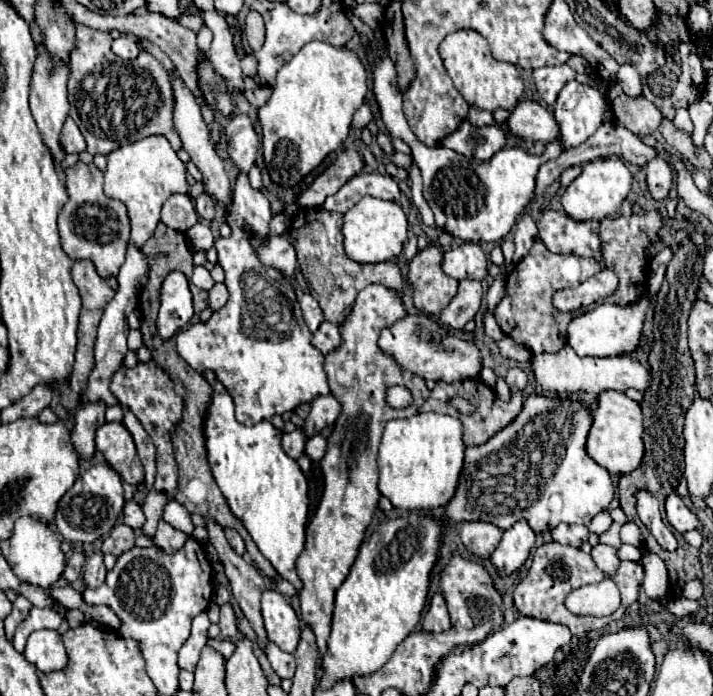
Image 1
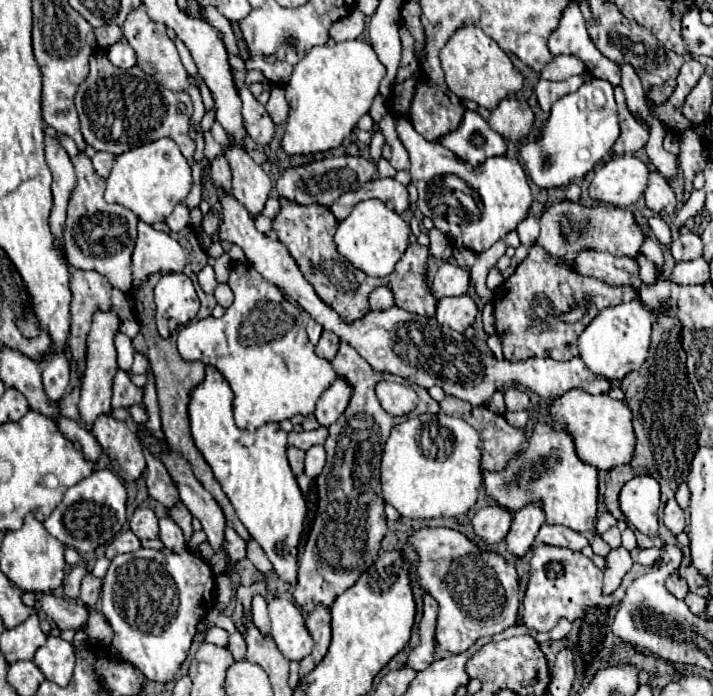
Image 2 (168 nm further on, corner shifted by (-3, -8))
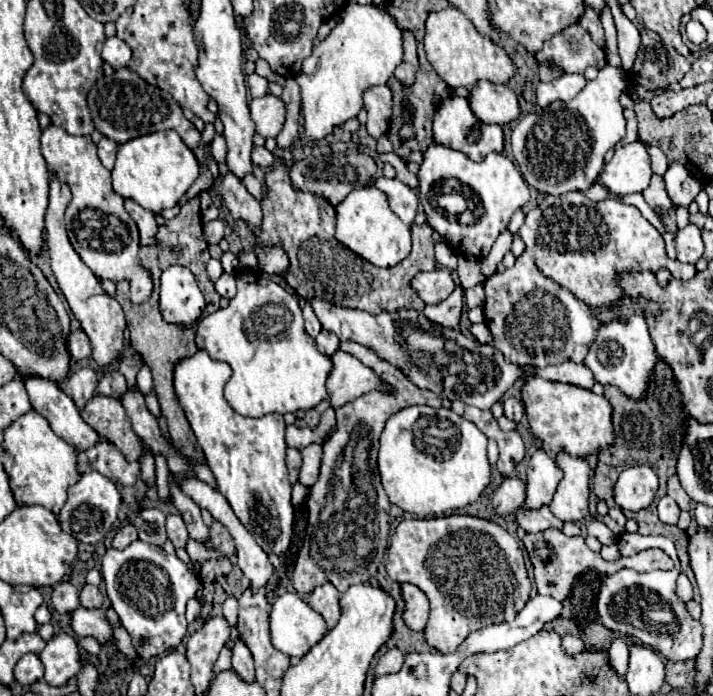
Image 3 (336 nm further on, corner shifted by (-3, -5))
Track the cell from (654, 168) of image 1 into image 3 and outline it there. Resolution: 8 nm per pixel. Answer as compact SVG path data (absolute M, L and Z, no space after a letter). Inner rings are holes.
M658 174L652 176L650 186L648 186L642 194L644 194L644 200L648 202L648 206L650 206L656 214L660 214L660 216L674 208L672 200L668 198L668 192L666 192L666 188L664 188L664 180L662 180L662 176L658 176Z

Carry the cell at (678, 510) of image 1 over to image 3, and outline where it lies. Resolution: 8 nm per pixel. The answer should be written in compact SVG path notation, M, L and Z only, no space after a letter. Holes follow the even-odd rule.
M664 496L658 502L658 516L660 516L660 520L664 524L676 524L678 518L680 518L680 508L678 508L678 504L670 496Z

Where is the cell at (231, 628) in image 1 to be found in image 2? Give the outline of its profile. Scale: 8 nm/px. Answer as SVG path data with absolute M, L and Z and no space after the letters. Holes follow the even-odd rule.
M240 631L230 633L228 651L232 653L234 661L244 661L244 659L246 659L246 641L244 641L244 637L242 637L242 633L240 633Z

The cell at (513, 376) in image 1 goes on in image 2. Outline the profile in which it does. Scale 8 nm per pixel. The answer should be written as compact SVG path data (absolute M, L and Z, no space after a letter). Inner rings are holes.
M508 387L504 391L504 397L506 397L506 409L508 411L524 411L524 409L528 409L530 399L528 399L528 395L524 391L520 391L516 387Z

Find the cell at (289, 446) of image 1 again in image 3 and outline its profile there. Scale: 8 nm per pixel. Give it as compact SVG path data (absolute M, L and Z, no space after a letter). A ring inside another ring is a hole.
M288 448L286 466L288 466L288 472L290 472L290 482L294 484L294 482L298 480L300 466L302 466L302 456L300 456L300 450L296 450L296 448Z

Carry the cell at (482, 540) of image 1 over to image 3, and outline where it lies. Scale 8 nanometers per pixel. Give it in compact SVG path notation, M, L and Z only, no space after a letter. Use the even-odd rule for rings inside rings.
M504 478L504 482L494 490L492 508L494 516L508 516L514 514L524 502L524 482L518 478Z

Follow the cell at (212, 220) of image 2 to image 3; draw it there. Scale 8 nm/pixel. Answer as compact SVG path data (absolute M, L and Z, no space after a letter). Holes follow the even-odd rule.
M210 220L204 222L204 238L208 244L218 244L224 236L224 222L222 220Z

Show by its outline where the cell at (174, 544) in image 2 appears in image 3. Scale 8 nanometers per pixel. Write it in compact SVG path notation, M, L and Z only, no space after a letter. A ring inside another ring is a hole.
M168 514L166 516L166 532L168 532L168 540L174 544L174 548L186 546L188 532L186 532L186 526L184 526L180 514Z

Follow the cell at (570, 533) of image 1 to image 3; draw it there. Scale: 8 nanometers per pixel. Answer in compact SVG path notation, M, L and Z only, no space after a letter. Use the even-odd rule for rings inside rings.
M542 506L540 510L524 510L520 508L516 512L516 518L518 518L518 524L526 530L526 532L544 532L544 530L550 530L550 528L556 528L556 530L562 530L564 522L558 520L548 506Z

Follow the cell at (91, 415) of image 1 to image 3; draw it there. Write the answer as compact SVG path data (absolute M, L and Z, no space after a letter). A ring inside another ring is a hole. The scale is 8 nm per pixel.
M52 174L50 178L50 196L48 196L48 208L46 208L46 242L48 242L48 252L50 252L50 262L52 262L52 272L58 280L60 290L64 292L72 314L76 316L76 320L80 322L82 330L86 332L90 346L92 346L92 354L90 358L102 368L102 366L110 366L120 350L122 350L122 332L126 328L126 320L124 320L124 312L120 308L120 304L116 302L116 298L108 296L102 286L100 280L90 272L90 268L80 260L80 256L76 254L76 250L72 248L68 234L66 234L66 226L64 226L64 212L68 208L68 202L72 200L72 192L68 190L66 182L60 182L56 178L56 174Z

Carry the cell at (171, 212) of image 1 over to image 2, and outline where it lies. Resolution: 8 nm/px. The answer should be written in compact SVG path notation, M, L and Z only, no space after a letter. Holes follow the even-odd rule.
M184 203L176 205L174 211L170 213L170 217L166 219L166 223L168 223L168 227L170 227L172 231L180 231L180 229L184 229L186 225L190 225L190 211L188 211L188 207L186 207Z

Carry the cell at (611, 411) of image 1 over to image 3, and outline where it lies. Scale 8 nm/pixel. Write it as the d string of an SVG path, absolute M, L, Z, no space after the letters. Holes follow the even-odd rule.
M528 376L524 380L522 400L534 436L542 438L552 452L564 450L570 456L584 458L588 454L598 454L600 450L612 446L616 440L612 430L612 404L592 390Z

